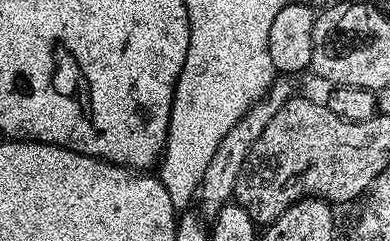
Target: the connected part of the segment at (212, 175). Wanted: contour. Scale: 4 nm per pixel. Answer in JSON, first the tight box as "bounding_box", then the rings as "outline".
{"bounding_box":[198,79,294,217],"outline":[[[273,79],[272,87],[242,117],[238,122],[238,126],[233,126],[230,134],[226,134],[226,138],[222,138],[222,143],[219,144],[218,150],[214,150],[214,155],[211,156],[210,163],[206,166],[206,174],[202,174],[202,182],[198,193],[198,208],[200,204],[201,209],[199,208],[199,211],[205,217],[216,217],[222,208],[235,197],[238,178],[242,174],[242,166],[246,162],[250,150],[254,150],[254,142],[258,142],[262,130],[266,130],[266,126],[270,126],[270,118],[274,118],[274,114],[278,114],[281,106],[292,99],[294,95],[294,89],[292,89],[292,84],[288,80],[291,79]]]}

